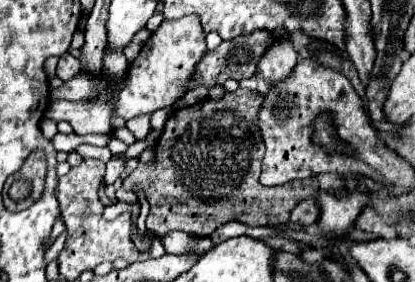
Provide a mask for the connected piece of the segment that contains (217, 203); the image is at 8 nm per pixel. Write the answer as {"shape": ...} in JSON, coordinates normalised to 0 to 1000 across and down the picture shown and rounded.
{"shape":[[[569,316],[559,330],[540,330],[530,358],[492,351],[448,387],[429,387],[405,415],[395,472],[371,521],[376,571],[361,585],[333,578],[333,592],[299,635],[299,670],[318,677],[323,656],[337,656],[352,684],[352,706],[361,720],[361,755],[352,777],[357,819],[371,819],[381,833],[395,833],[405,819],[443,819],[453,833],[501,840],[511,819],[520,819],[530,798],[549,784],[583,784],[602,805],[675,798],[694,791],[699,748],[723,706],[766,684],[761,628],[718,635],[708,649],[670,663],[636,663],[622,649],[627,514],[636,514],[631,479],[622,465],[627,365],[627,330],[602,316]]]}

